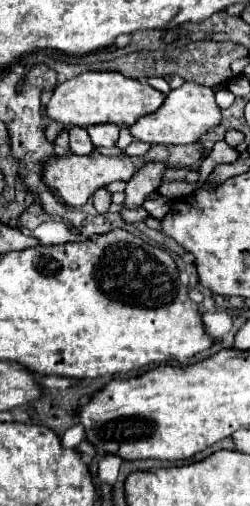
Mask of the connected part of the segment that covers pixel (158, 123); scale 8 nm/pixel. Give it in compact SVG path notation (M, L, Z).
M185 82L181 88L171 90L171 94L167 94L159 110L131 124L129 132L135 140L147 142L147 144L193 144L211 126L217 126L219 120L221 120L221 110L215 102L213 90L207 86L199 86L195 82Z

